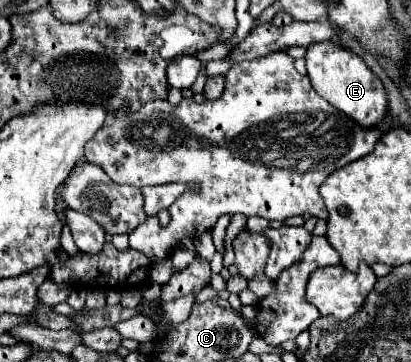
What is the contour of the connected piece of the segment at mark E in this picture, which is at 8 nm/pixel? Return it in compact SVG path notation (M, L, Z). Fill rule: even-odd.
M323 41L319 45L309 45L305 53L307 75L313 89L327 99L333 107L355 119L363 127L377 125L387 111L387 93L379 77L365 65L365 61L351 49L345 49L333 41Z

